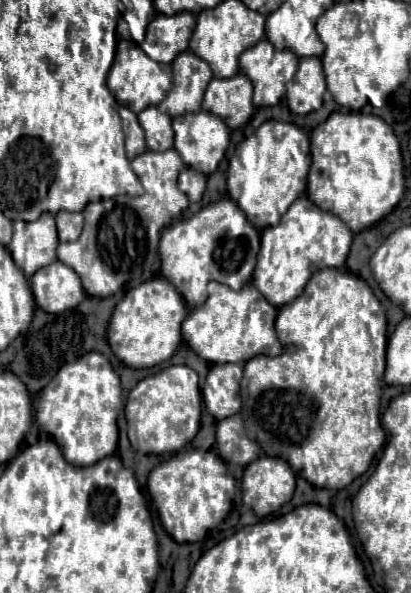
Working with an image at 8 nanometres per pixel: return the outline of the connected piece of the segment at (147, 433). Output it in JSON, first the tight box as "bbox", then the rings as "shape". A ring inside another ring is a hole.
{"bbox":[126,365,201,453],"shape":[[[172,365],[156,375],[142,379],[126,399],[126,419],[130,439],[136,437],[140,453],[168,453],[184,449],[198,433],[201,417],[201,390],[198,375],[186,365]]]}

